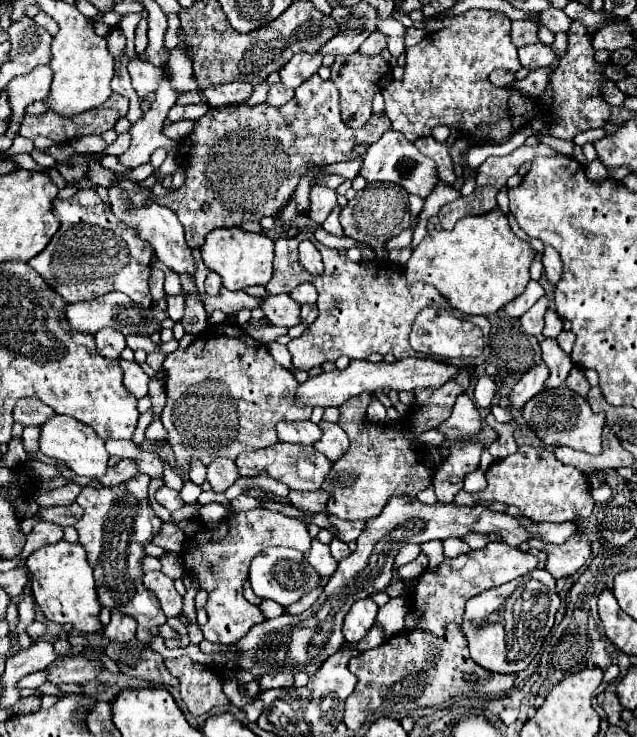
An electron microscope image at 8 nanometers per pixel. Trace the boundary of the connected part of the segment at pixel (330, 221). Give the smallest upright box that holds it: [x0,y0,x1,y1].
[322,204,344,236]

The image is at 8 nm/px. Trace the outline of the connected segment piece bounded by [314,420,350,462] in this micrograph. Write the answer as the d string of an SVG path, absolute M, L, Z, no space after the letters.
M320 420L318 426L322 428L324 436L314 444L314 448L316 448L318 452L322 452L324 456L328 456L332 462L338 460L338 458L346 452L348 444L350 444L346 432L344 432L338 424L326 422L326 420Z

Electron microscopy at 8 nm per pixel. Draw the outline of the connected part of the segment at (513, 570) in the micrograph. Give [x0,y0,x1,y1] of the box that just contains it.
[410,542,538,638]

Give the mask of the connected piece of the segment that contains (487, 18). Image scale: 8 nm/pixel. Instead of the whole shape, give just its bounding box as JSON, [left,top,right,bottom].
[382,10,546,146]

